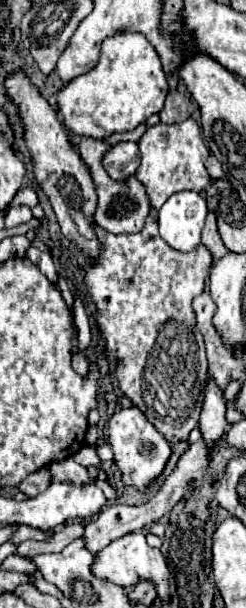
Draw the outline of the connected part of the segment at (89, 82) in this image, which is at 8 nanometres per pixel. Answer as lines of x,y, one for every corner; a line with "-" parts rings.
117,33
107,37
95,69
75,77
57,95
63,125
77,135
107,139
113,133
131,131
149,115
161,111
169,91
167,75
155,47
141,33

